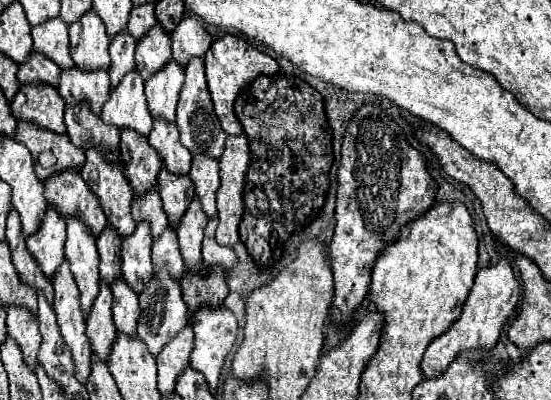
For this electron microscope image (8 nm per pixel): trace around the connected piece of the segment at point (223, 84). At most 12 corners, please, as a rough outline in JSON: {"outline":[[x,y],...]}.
{"outline":[[227,34],[205,54],[215,114],[239,136],[237,96],[279,74],[271,56]]}

